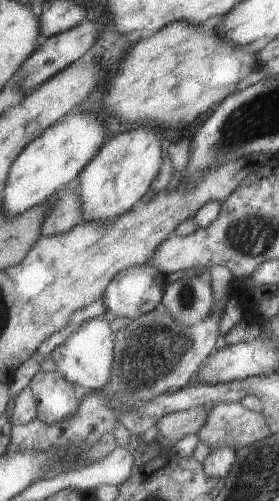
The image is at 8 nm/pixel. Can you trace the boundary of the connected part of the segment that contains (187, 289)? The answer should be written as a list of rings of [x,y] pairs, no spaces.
[[[201,276],[178,279],[166,287],[163,303],[176,320],[191,326],[207,317],[213,306],[210,284]]]

